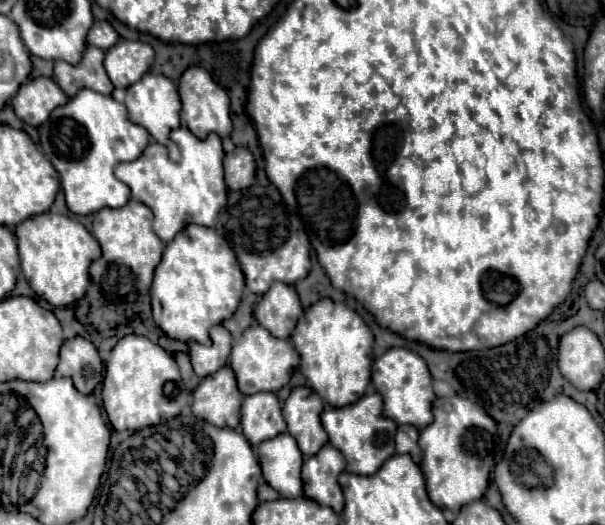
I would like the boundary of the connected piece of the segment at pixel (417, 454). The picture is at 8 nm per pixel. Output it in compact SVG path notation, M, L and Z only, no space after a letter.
M398 425L396 453L408 453L414 463L422 461L422 451L418 447L418 429L416 427L412 427L412 425Z

